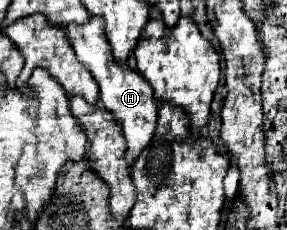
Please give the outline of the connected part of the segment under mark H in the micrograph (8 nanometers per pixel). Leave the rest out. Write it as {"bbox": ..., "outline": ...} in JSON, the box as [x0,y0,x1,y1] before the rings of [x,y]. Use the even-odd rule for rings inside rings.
{"bbox":[65,16,157,164],"outline":[[[91,16],[87,24],[69,24],[65,32],[67,32],[69,42],[73,44],[77,60],[83,62],[91,70],[93,78],[97,80],[99,90],[101,90],[101,102],[115,116],[115,120],[123,126],[123,134],[129,146],[125,158],[129,160],[129,164],[133,164],[139,152],[153,138],[155,124],[157,124],[157,100],[153,96],[151,84],[145,82],[137,70],[117,64],[113,50],[109,48],[109,40],[105,40],[105,28],[103,28],[101,16]]]}

